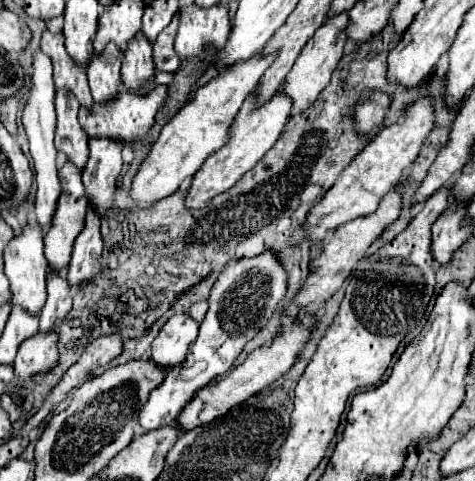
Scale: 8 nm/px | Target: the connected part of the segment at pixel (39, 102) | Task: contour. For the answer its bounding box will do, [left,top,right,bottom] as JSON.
[21,51,61,229]

